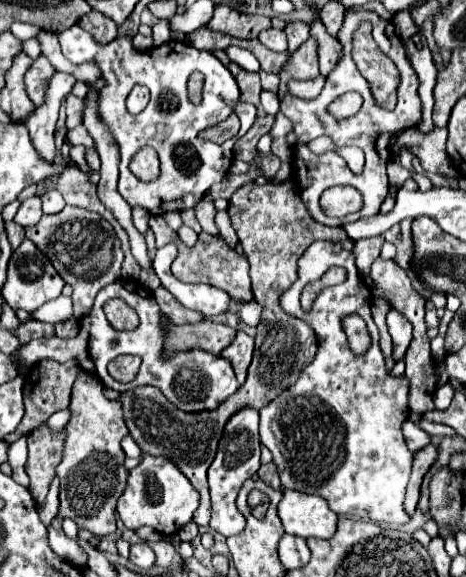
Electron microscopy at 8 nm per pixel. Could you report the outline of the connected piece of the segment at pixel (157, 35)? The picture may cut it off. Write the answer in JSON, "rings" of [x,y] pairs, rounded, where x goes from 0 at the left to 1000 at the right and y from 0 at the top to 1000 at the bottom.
{"rings":[[[337,36],[337,43],[328,43],[328,68],[333,68],[333,78],[350,78],[350,75],[367,71],[358,36]]]}

